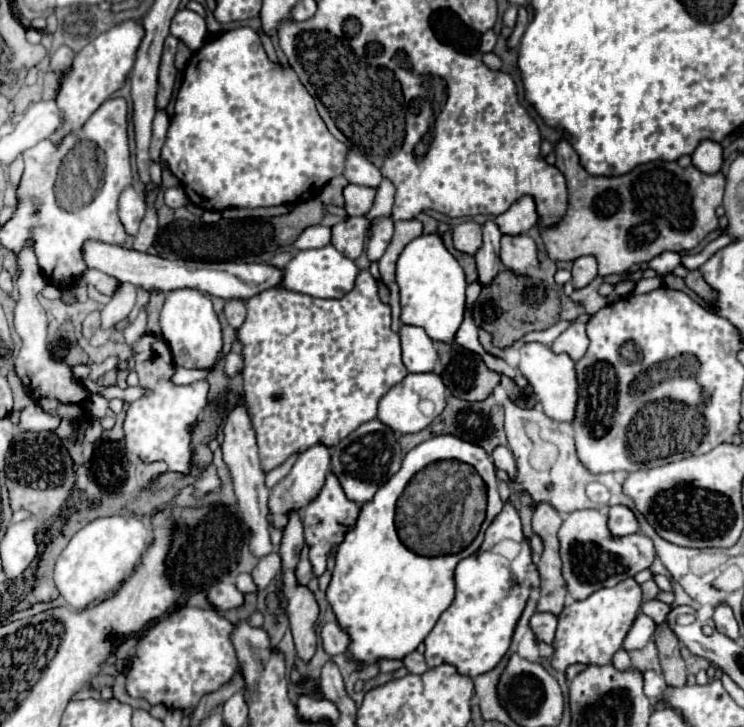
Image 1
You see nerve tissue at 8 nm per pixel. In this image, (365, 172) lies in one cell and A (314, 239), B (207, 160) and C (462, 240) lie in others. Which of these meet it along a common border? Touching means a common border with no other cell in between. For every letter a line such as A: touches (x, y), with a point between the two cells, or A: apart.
A: apart
B: touches (342, 161)
C: apart

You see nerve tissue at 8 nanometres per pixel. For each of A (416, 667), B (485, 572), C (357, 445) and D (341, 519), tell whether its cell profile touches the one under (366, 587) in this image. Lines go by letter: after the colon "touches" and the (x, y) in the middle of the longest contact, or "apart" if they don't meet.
A: touches (408, 654)
B: touches (455, 569)
C: touches (384, 482)
D: touches (347, 529)

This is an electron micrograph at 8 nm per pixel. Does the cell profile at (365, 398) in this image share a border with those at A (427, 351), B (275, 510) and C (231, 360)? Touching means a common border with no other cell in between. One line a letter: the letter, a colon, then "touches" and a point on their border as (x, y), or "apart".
A: touches (401, 353)
B: touches (315, 444)
C: touches (241, 354)

